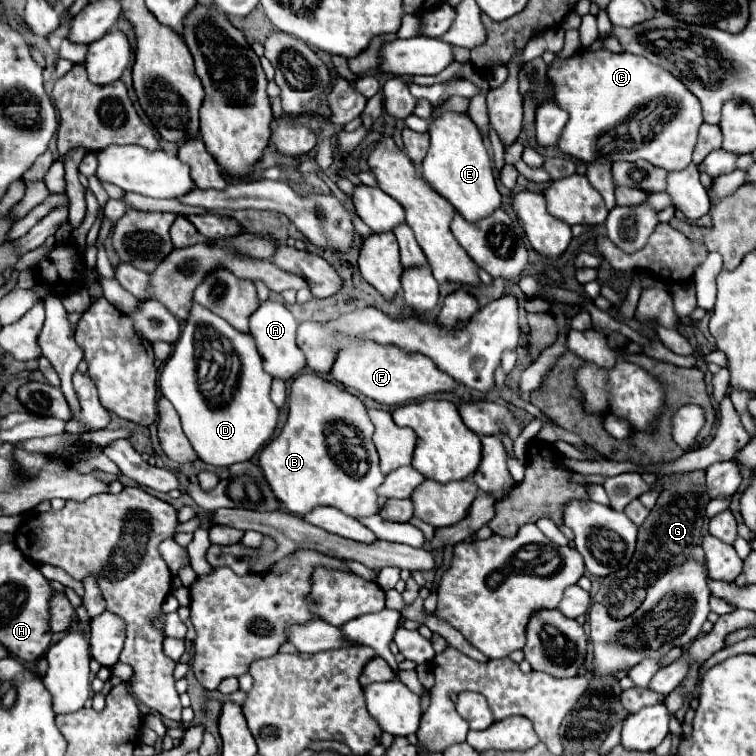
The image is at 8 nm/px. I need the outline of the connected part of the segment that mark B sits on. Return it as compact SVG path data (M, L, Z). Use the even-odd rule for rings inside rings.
M298 375L292 381L290 413L282 433L260 453L260 467L276 499L296 517L314 507L336 507L350 517L370 517L380 511L376 489L384 483L378 453L372 443L374 425L362 401L318 375ZM336 423L352 425L352 433L328 429Z

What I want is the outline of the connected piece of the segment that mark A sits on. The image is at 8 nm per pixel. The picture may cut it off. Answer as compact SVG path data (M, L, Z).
M276 301L260 303L260 307L250 317L250 333L264 361L264 369L276 379L288 381L306 367L306 357L296 345L296 329L298 329L298 321L292 317L292 313L282 303L276 303Z

